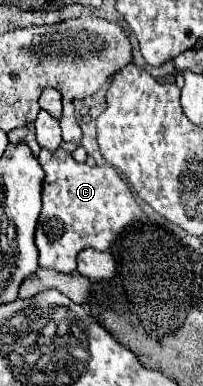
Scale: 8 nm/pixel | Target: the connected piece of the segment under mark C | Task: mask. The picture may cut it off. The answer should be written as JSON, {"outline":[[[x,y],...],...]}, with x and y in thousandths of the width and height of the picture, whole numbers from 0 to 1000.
{"outline":[[[202,389],[192,399],[192,425],[222,446],[212,461],[212,549],[182,575],[182,606],[172,606],[172,632],[192,642],[192,689],[202,694],[251,694],[310,710],[360,710],[379,705],[379,658],[419,642],[468,642],[468,648],[537,648],[576,611],[645,580],[685,575],[704,565],[704,544],[685,539],[645,487],[626,472],[576,451],[557,430],[429,430],[389,425],[360,415],[360,404],[330,389]]]}

